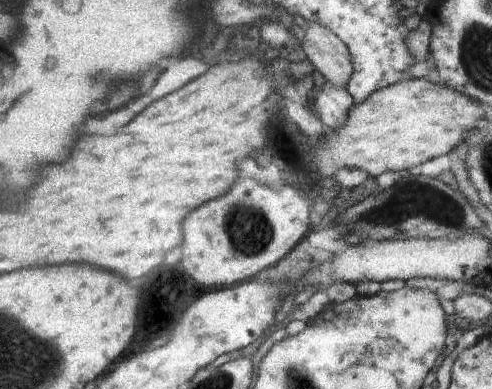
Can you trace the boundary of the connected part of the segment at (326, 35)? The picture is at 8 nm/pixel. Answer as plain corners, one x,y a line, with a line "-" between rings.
308,22
305,31
302,47
306,58
323,75
327,83
330,83
333,87
347,87
352,76
352,56
345,43
337,38
337,35
333,34
331,30
317,23

